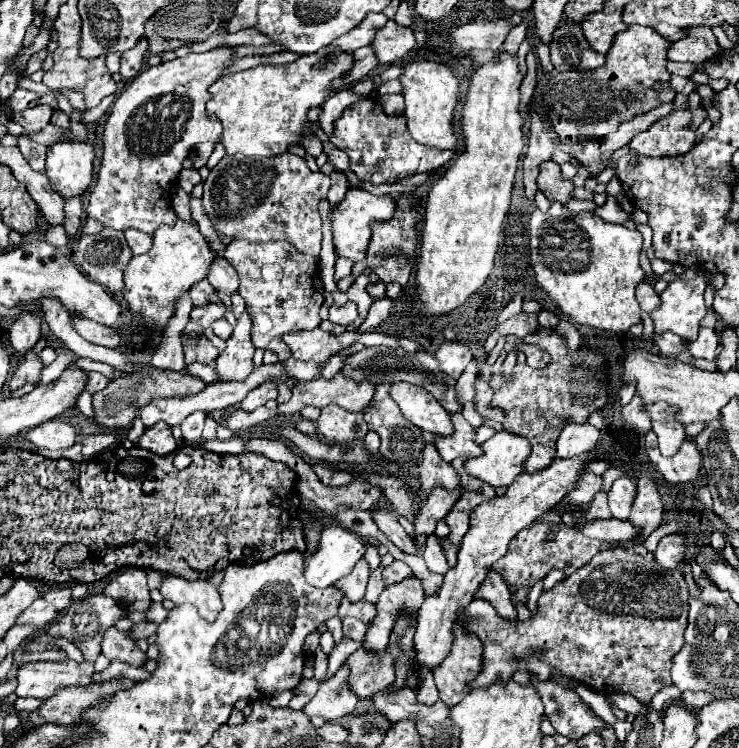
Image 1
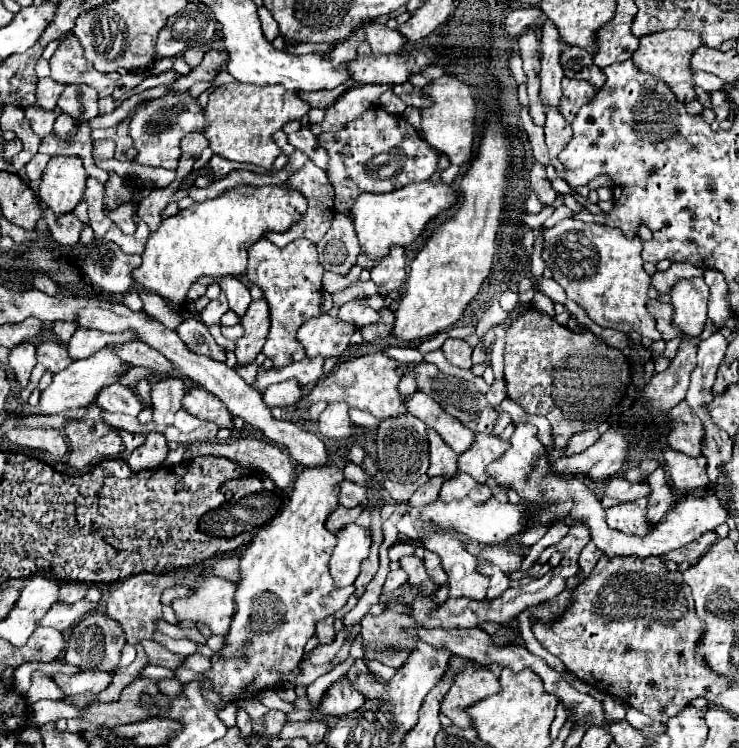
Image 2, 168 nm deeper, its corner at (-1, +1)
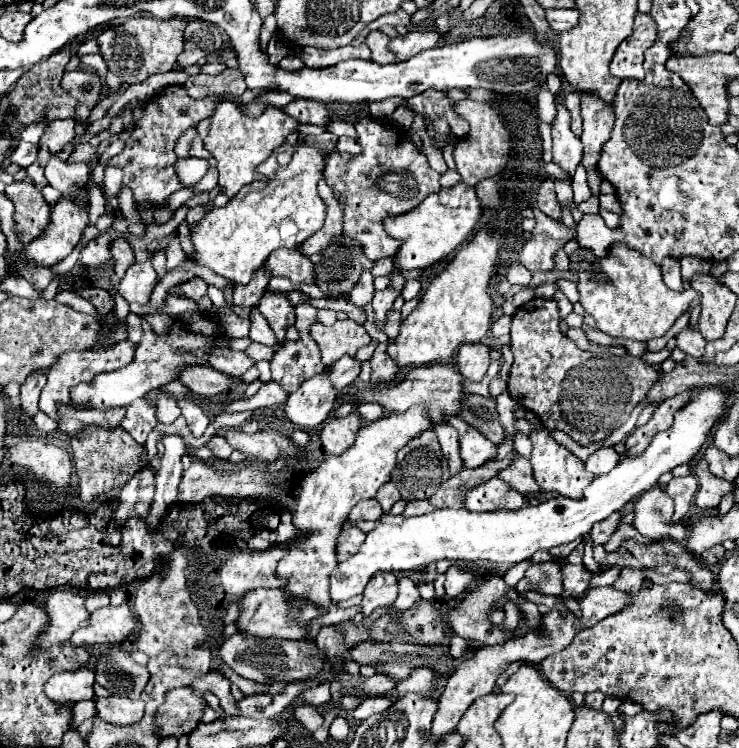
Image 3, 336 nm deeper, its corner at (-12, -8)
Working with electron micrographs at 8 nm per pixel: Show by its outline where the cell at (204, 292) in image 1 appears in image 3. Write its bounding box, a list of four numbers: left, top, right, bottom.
[180,278,208,302]

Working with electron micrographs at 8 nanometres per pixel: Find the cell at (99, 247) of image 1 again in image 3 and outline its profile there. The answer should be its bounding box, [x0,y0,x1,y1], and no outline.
[118,262,156,304]

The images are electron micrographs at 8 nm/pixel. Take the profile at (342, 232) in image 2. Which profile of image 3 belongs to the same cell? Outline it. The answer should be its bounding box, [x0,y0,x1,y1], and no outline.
[350,272,374,308]

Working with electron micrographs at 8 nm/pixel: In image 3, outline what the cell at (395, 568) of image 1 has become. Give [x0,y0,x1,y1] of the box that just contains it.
[394,578,420,610]

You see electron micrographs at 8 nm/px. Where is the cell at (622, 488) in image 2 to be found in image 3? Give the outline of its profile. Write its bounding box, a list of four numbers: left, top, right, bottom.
[634,488,688,542]

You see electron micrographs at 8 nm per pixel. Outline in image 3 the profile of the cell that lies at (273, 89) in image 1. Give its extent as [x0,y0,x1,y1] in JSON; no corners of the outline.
[204,100,298,198]

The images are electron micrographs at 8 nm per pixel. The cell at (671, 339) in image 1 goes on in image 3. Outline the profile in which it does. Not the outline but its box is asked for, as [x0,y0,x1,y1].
[572,244,698,342]

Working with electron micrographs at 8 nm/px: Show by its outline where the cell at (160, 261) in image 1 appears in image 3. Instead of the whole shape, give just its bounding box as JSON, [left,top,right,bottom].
[192,144,334,284]

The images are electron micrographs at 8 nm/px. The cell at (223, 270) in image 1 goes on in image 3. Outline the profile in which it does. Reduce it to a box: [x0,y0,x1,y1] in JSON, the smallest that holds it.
[250,310,280,346]

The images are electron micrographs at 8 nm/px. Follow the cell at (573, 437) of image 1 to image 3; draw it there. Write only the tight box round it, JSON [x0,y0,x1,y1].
[586,448,620,476]

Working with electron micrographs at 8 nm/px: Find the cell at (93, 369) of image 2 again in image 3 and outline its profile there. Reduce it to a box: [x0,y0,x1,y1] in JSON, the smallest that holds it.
[72,310,230,408]

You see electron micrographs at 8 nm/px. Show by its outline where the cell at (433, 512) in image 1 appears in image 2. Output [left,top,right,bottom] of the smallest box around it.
[439,472,491,503]

